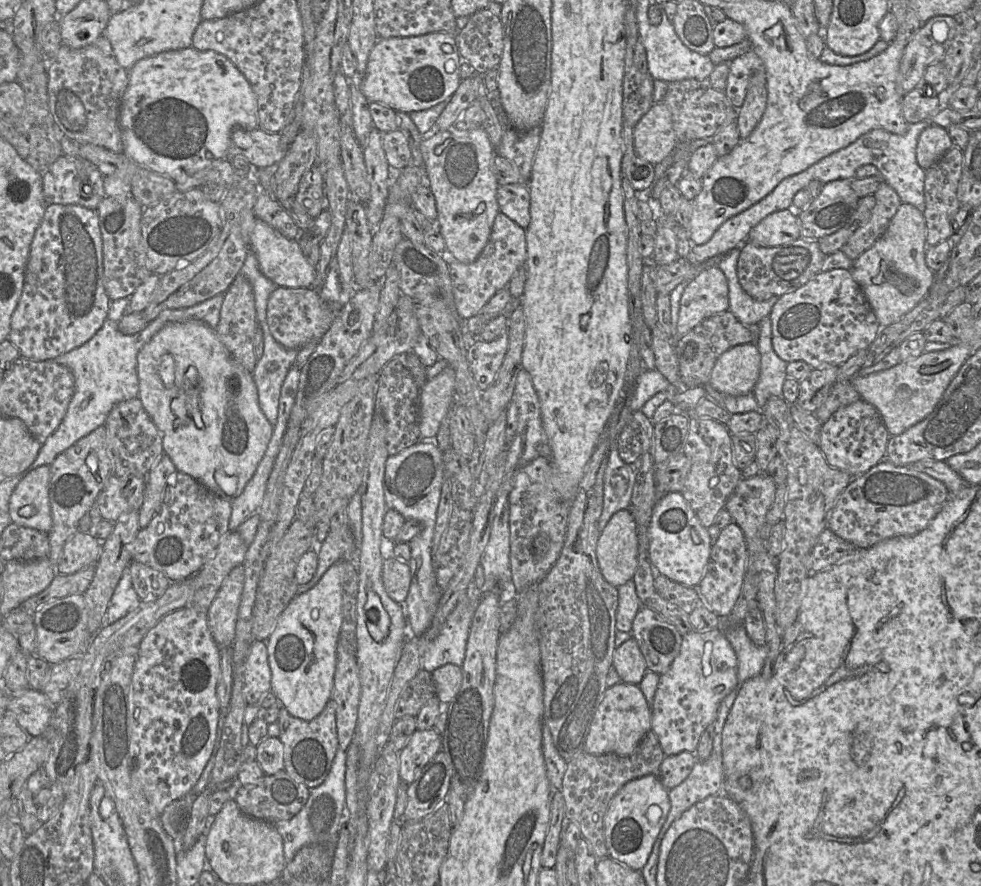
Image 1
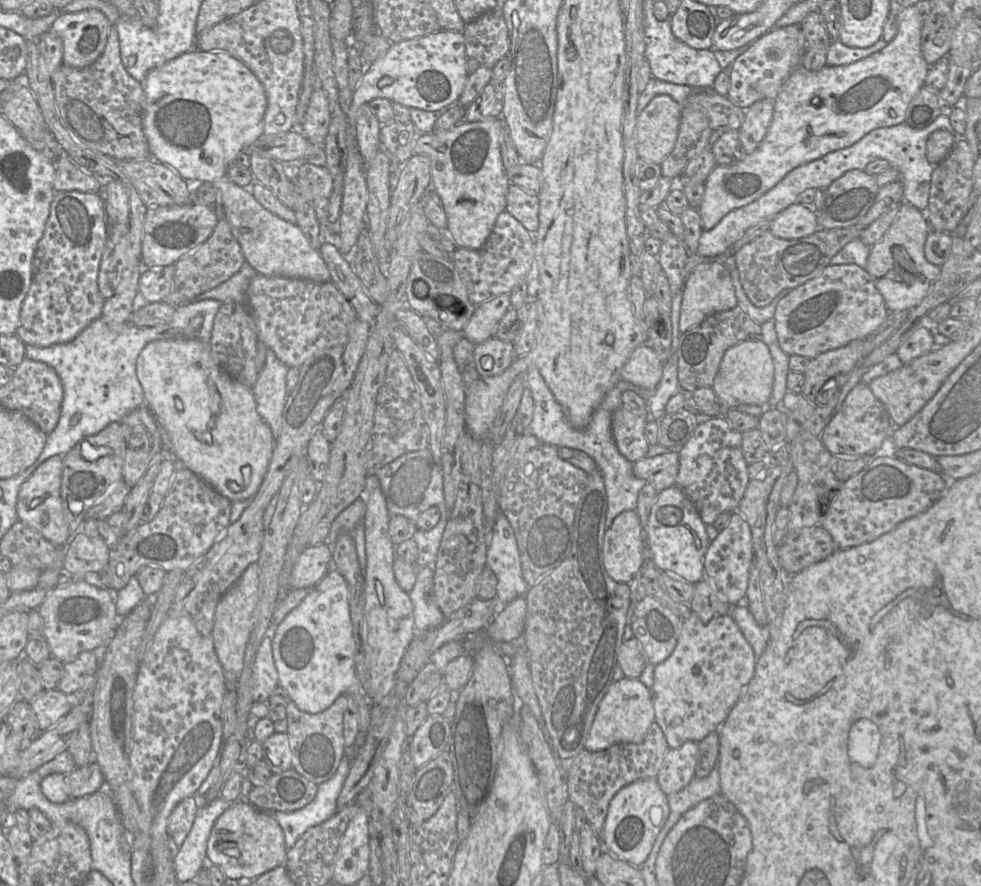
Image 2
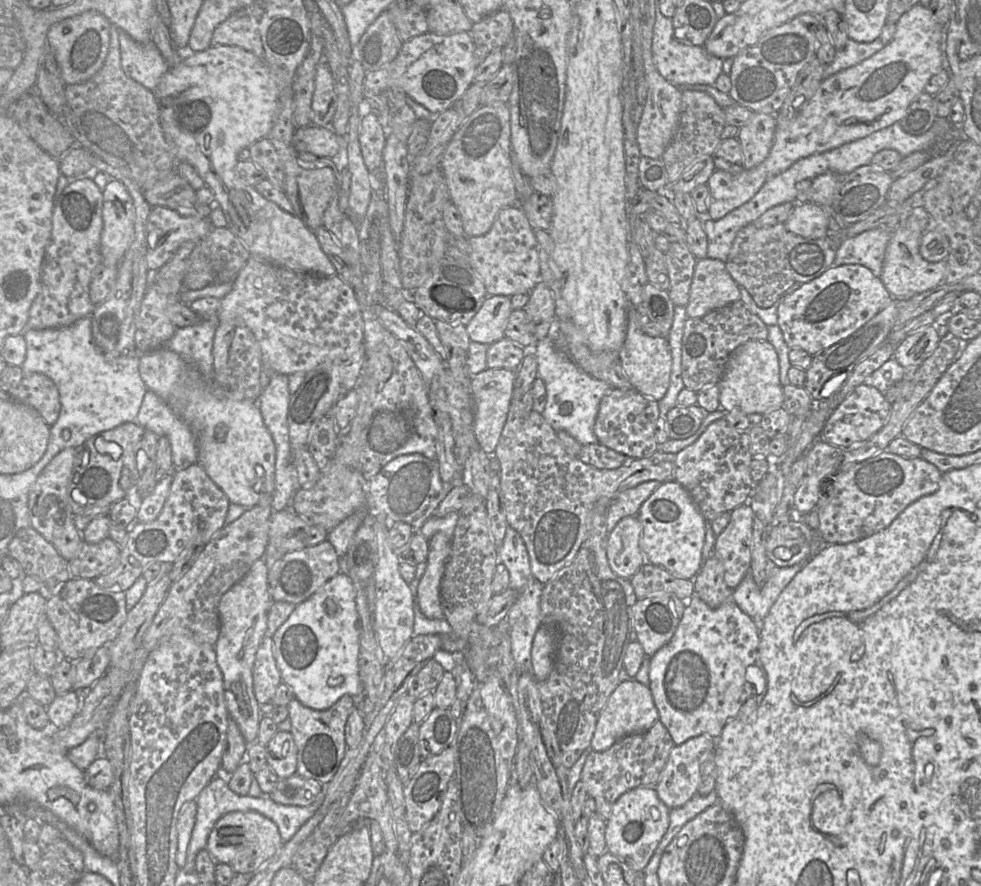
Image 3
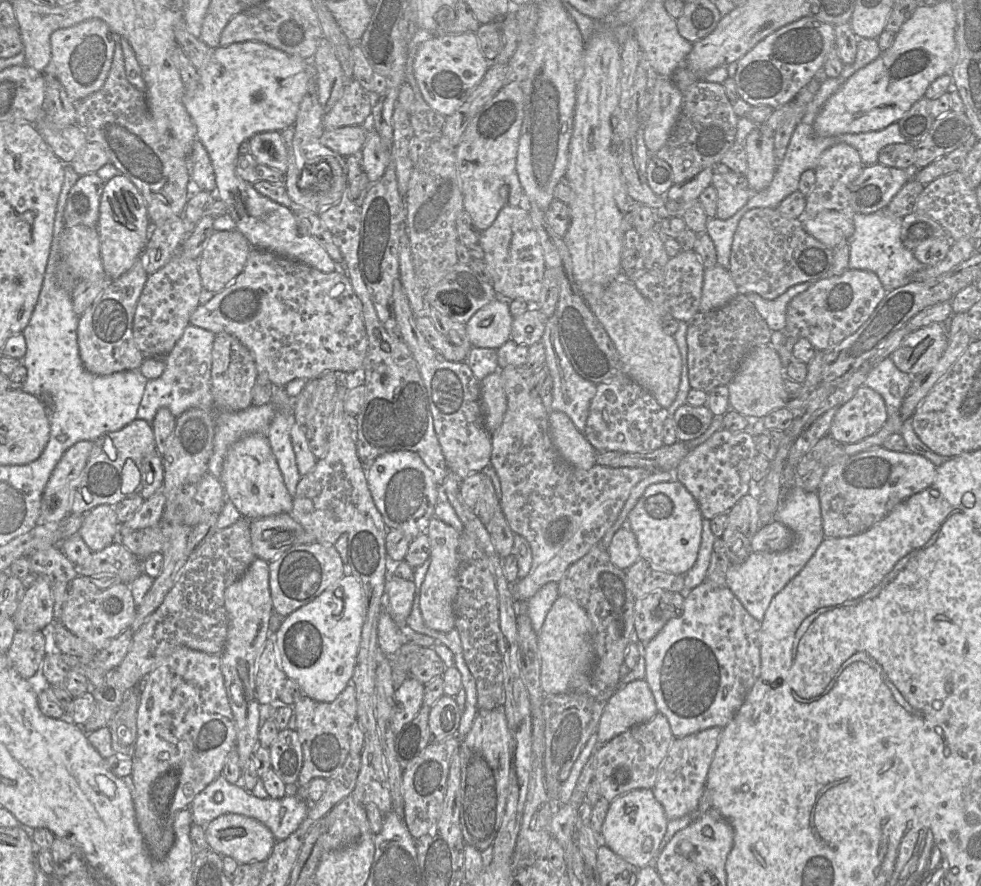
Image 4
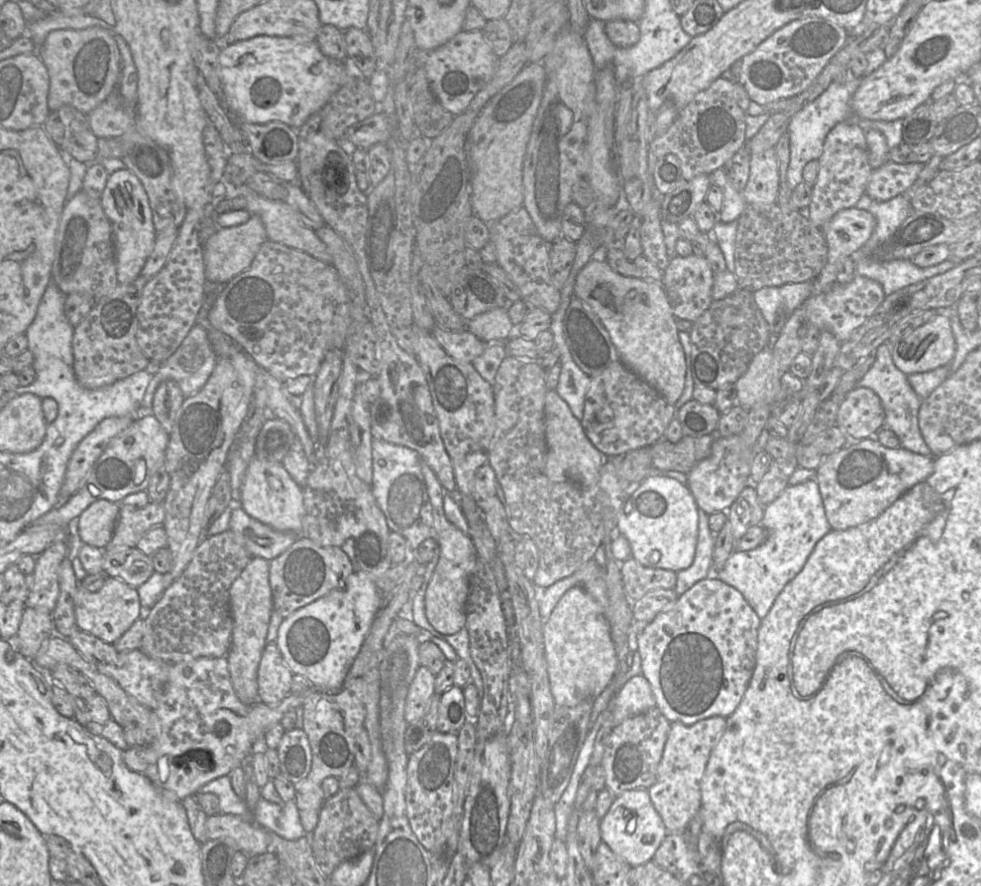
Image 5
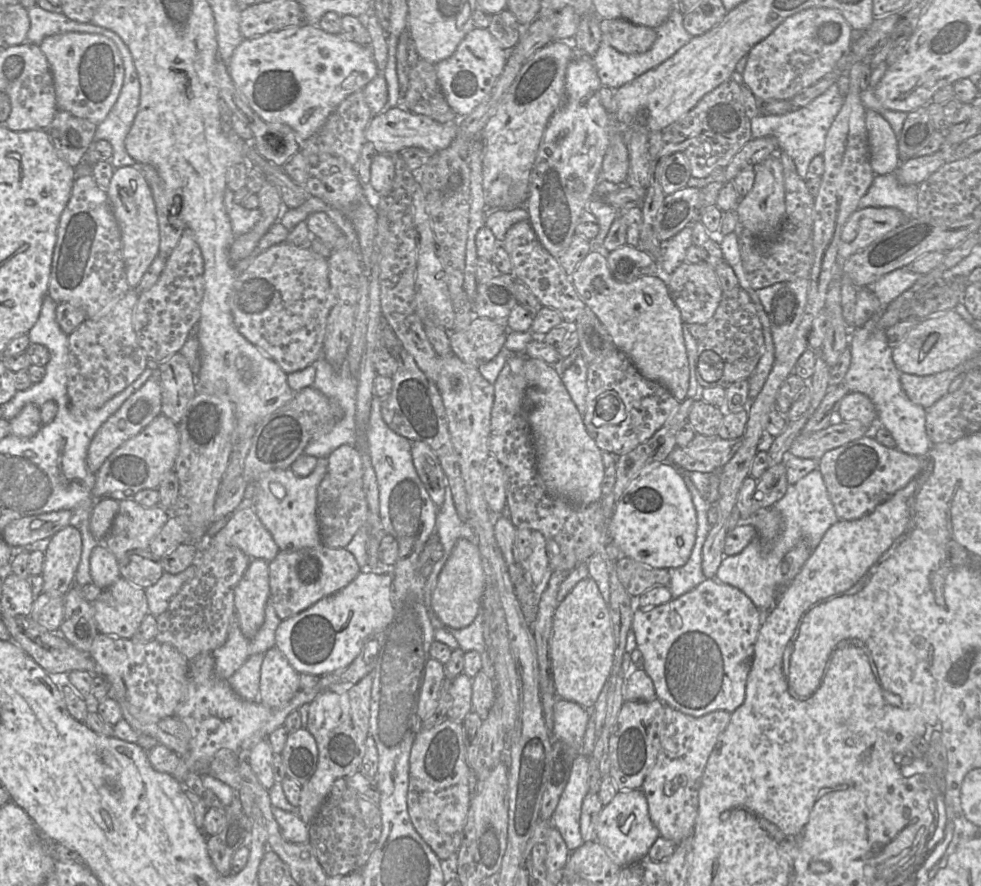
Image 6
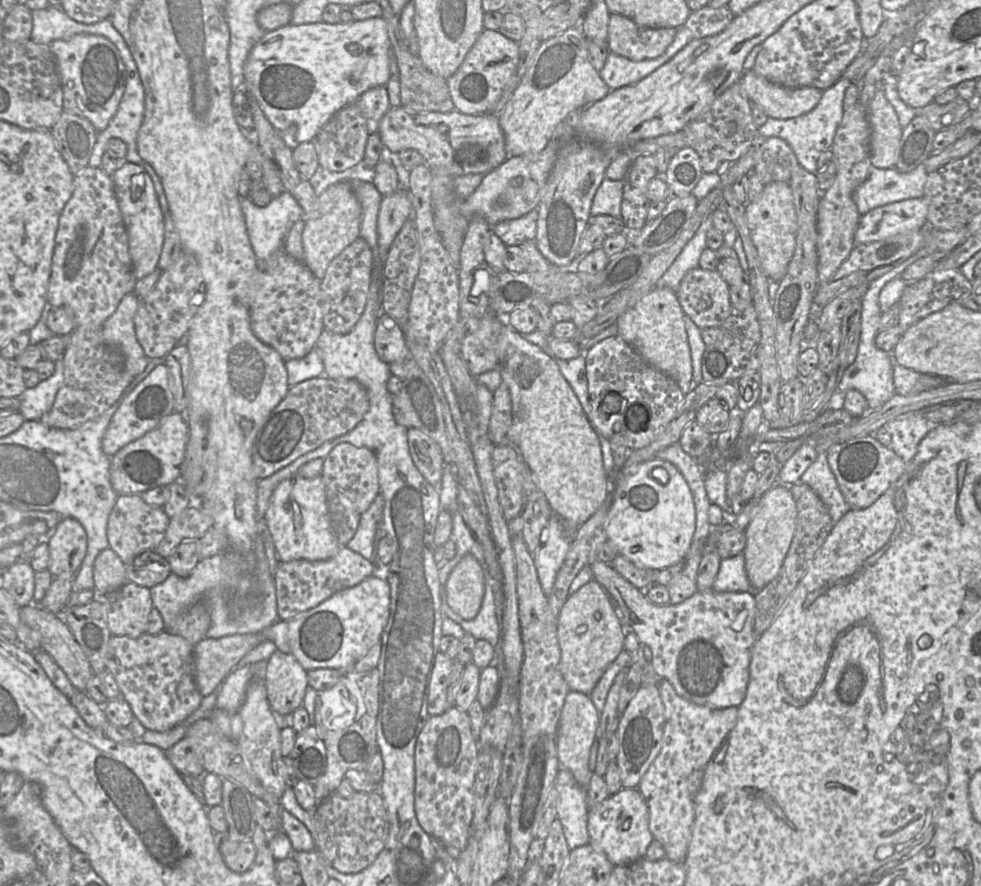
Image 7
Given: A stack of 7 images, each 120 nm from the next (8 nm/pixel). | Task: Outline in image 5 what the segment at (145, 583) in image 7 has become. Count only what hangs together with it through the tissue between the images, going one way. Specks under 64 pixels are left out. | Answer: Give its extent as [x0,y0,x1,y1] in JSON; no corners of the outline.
[103,548,155,588]

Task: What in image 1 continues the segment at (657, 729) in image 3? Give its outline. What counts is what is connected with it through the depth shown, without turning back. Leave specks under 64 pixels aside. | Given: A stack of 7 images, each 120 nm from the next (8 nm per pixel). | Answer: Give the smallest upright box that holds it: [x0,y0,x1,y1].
[561,730,665,859]

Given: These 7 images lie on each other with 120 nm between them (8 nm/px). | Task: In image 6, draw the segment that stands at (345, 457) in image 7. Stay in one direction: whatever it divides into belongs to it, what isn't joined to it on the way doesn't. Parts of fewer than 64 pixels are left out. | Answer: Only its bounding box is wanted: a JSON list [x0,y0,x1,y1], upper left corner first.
[317,445,368,548]

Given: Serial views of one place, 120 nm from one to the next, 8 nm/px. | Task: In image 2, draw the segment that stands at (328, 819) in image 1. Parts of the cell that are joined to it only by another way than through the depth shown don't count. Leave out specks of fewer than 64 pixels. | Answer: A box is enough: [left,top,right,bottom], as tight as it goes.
[268,755,352,849]

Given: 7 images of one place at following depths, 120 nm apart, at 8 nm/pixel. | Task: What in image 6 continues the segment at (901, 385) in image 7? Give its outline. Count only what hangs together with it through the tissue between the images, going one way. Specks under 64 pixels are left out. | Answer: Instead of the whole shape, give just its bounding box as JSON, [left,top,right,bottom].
[900,366,962,409]

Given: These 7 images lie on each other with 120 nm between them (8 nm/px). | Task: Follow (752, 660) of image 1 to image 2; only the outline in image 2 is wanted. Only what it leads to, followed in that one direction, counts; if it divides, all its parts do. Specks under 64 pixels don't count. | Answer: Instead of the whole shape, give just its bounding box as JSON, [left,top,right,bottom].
[730,604,768,659]

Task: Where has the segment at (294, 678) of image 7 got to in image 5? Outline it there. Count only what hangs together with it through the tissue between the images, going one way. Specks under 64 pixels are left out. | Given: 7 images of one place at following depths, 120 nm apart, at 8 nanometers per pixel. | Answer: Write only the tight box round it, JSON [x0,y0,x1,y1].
[258,644,293,705]

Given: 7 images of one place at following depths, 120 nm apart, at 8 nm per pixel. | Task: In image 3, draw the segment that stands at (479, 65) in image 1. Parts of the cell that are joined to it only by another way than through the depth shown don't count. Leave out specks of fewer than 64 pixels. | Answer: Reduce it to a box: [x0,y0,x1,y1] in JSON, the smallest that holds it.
[469,8,513,52]

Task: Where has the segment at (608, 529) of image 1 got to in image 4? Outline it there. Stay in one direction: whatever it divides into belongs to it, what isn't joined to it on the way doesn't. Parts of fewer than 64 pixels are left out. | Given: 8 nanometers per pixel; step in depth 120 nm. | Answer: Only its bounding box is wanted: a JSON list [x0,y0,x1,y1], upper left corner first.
[607,522,640,571]

